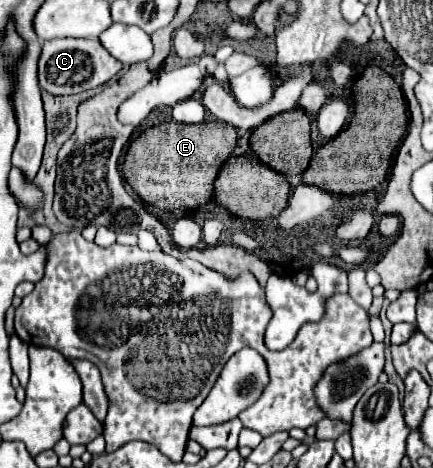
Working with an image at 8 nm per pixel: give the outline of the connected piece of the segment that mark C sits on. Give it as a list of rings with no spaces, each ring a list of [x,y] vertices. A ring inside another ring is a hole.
[[[51,39],[43,43],[39,57],[39,85],[51,95],[73,95],[109,81],[123,65],[111,57],[99,39]]]

